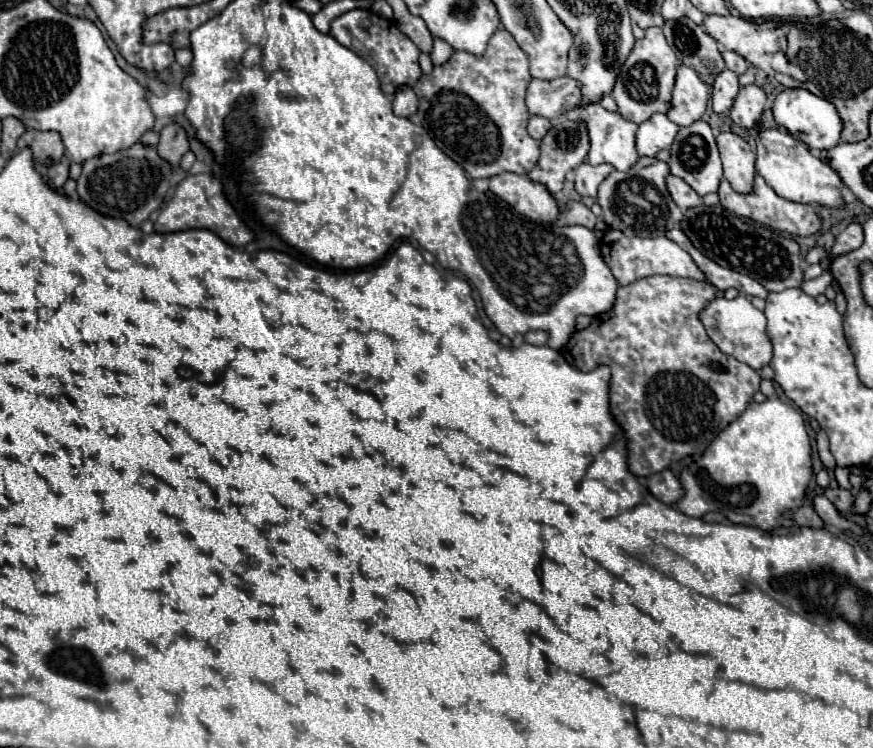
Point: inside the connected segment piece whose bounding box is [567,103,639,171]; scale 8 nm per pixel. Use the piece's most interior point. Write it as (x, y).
(612, 138)

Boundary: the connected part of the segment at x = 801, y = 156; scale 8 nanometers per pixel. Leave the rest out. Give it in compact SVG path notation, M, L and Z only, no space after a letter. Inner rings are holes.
M763 129L755 137L757 141L757 173L767 181L773 191L789 201L799 203L821 203L827 207L837 207L843 203L841 199L841 177L821 159L809 153L809 147L803 141L797 141L785 129Z

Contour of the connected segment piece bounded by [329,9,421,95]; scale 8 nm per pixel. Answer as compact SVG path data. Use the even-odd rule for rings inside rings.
M351 9L351 11L339 15L337 19L333 19L329 35L337 37L339 43L347 45L351 51L355 51L359 57L363 57L365 61L369 61L373 65L373 69L377 71L377 75L381 79L381 89L387 95L395 93L395 89L401 85L413 87L417 83L417 79L421 77L419 47L405 33L401 33L393 21L389 21L385 17L377 17L369 9Z

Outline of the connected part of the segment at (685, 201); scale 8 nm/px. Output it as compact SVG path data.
M669 175L669 177L667 177L667 189L669 189L673 201L675 201L683 211L685 211L685 209L691 209L691 207L697 207L697 205L703 203L701 197L699 197L685 181L681 181L681 177Z

